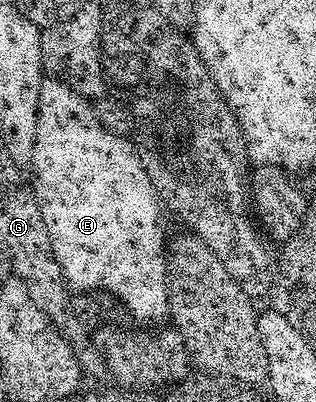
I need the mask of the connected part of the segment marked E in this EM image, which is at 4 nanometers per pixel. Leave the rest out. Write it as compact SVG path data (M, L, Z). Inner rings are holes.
M46 76L42 80L42 84L40 85L40 91L38 92L38 124L36 125L36 135L34 136L34 152L32 153L32 157L30 159L30 167L32 166L32 178L30 174L30 182L34 187L34 193L36 195L36 203L38 204L38 208L42 212L42 220L46 224L46 232L50 236L50 244L54 248L54 256L58 260L58 264L62 268L62 276L64 277L64 281L68 283L69 287L73 291L77 290L105 290L106 292L110 292L114 297L120 301L124 307L128 309L129 315L133 319L137 318L137 323L140 324L160 324L160 322L169 317L168 313L168 283L170 281L170 262L166 257L166 238L164 242L164 214L166 215L166 207L163 202L160 201L160 196L157 194L156 189L154 188L154 184L150 180L150 176L146 176L146 168L142 168L142 160L138 160L138 152L136 151L133 139L131 137L125 136L123 133L107 130L106 127L103 126L102 123L98 120L98 116L96 115L96 111L94 109L93 103L89 101L89 99L84 98L79 94L78 91L71 88L67 82L65 82L62 78L57 76Z

